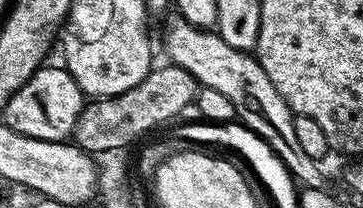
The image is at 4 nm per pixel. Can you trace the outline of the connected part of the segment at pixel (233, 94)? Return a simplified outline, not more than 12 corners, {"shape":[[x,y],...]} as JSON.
{"shape":[[172,16],[166,61],[233,104],[296,183],[324,189],[254,53]]}

